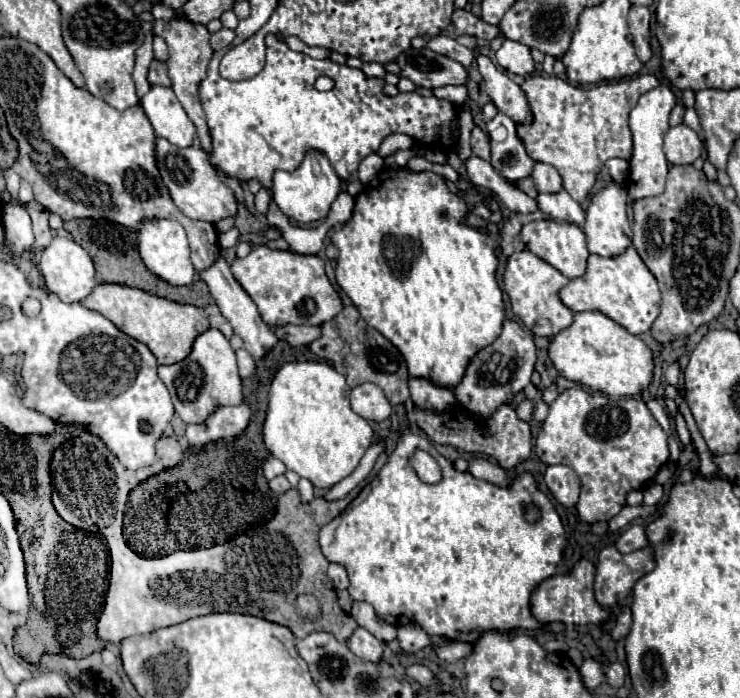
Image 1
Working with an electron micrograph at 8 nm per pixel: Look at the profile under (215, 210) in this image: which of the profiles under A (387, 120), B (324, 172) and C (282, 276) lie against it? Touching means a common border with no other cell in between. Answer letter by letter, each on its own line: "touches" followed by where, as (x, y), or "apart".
A: touches (210, 163)
B: apart
C: apart

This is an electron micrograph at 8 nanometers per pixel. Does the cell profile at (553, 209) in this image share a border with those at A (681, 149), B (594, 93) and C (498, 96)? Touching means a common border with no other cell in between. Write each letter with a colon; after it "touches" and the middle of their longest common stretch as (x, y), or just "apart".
A: apart
B: touches (572, 197)
C: apart

